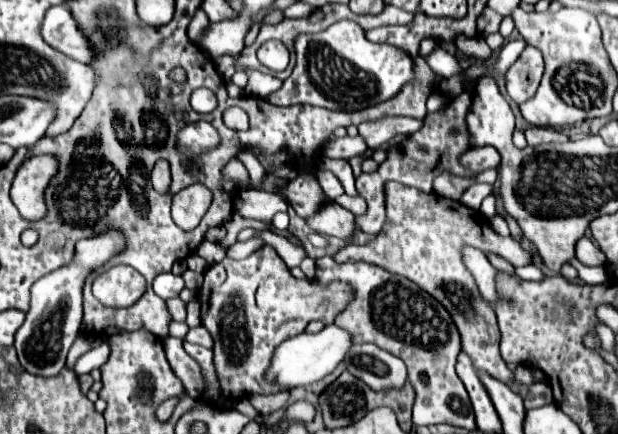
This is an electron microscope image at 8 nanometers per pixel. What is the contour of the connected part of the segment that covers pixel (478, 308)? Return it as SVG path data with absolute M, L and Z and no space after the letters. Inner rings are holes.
M398 182L386 184L386 224L382 232L364 246L350 244L342 248L338 254L334 254L336 262L370 262L374 266L386 268L388 272L408 276L414 284L418 284L424 292L430 292L434 300L444 304L444 308L450 312L460 336L462 336L462 352L466 352L474 364L476 370L488 372L496 380L508 382L510 372L504 364L498 344L500 344L500 332L494 310L490 310L488 304L484 304L478 286L468 272L468 268L462 262L460 250L462 246L474 246L482 248L484 252L496 252L502 258L506 258L512 266L526 266L532 262L532 254L524 250L516 240L510 236L498 236L490 224L488 218L482 216L478 210L472 210L456 200L448 200L444 196L438 196L436 192L422 192L418 188L410 188Z

